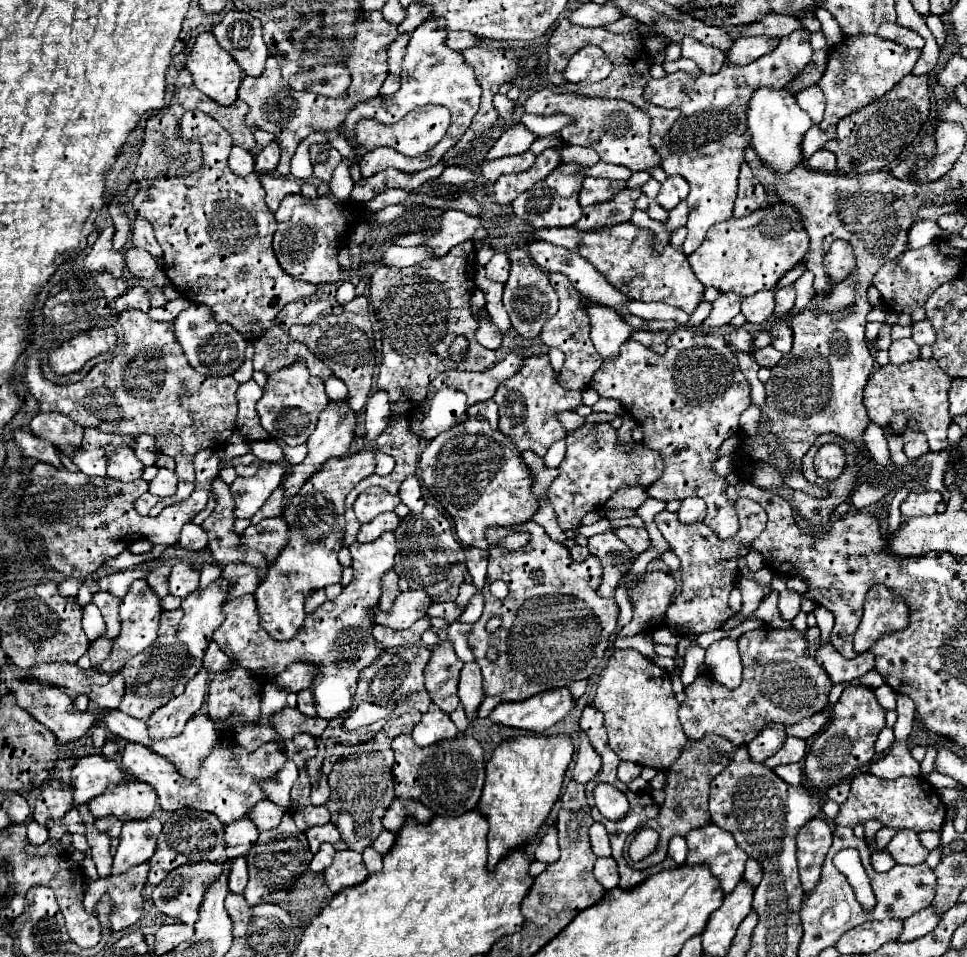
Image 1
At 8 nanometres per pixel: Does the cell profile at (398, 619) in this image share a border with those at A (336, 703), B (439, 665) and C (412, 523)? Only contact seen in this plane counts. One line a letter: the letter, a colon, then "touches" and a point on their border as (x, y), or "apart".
A: touches (373, 616)
B: apart
C: touches (425, 592)

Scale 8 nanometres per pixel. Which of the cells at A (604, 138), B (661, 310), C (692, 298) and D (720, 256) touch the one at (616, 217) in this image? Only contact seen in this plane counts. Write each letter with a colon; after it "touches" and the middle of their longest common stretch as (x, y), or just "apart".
A: apart
B: apart
C: touches (600, 227)
D: apart

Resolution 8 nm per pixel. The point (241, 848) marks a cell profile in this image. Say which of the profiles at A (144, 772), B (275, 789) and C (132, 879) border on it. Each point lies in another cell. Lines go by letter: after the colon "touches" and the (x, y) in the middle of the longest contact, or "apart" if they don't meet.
A: touches (236, 819)
B: apart
C: apart

